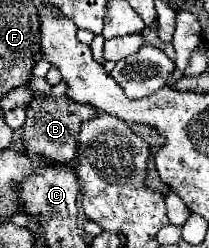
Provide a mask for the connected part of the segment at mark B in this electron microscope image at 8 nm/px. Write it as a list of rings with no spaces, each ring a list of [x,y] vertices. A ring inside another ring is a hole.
[[[39,94],[27,106],[27,120],[21,128],[23,150],[27,154],[37,154],[51,162],[73,162],[77,158],[77,134],[81,132],[83,122],[97,118],[97,114],[97,108],[81,106],[81,102],[65,98],[65,94],[59,98]]]

